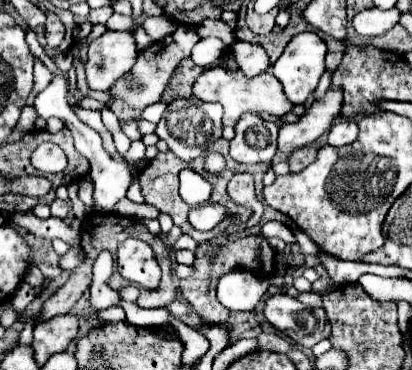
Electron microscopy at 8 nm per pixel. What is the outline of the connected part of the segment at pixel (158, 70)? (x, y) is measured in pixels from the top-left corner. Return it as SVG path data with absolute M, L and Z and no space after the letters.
M179 25L179 29L171 35L167 35L163 41L157 41L153 45L149 45L145 51L139 51L135 67L131 67L131 71L127 75L123 75L123 79L117 79L113 83L113 87L109 89L111 99L107 101L107 107L117 115L121 131L129 137L129 139L141 139L139 133L139 119L143 109L151 103L161 101L161 95L175 71L175 67L179 65L181 59L191 55L193 45L199 41L199 35L195 33L195 27L191 25Z

